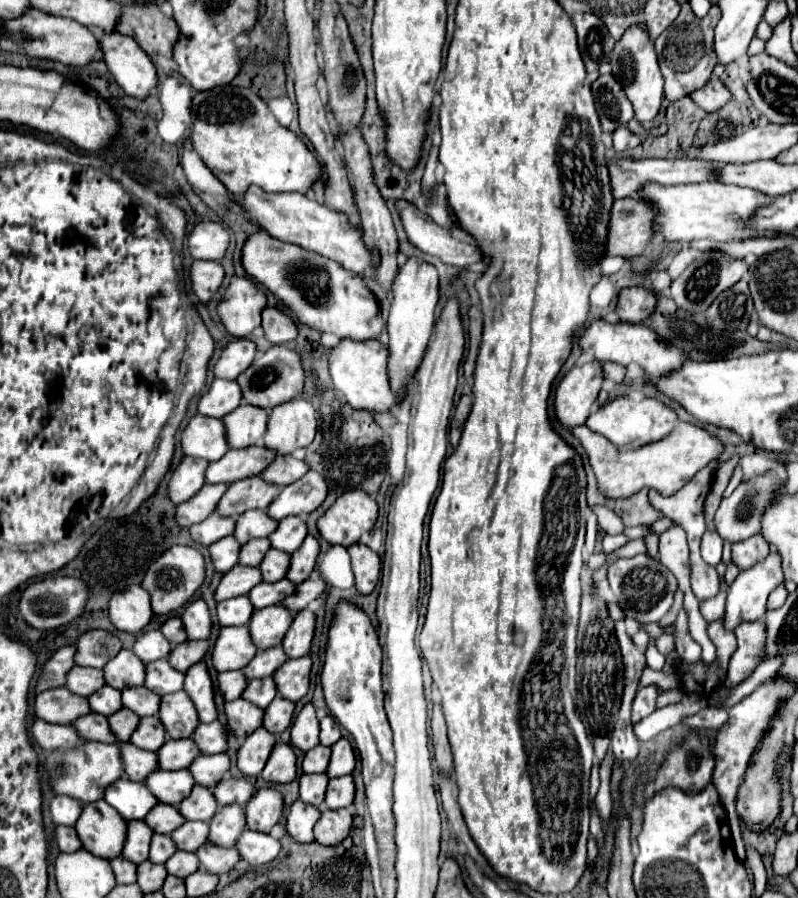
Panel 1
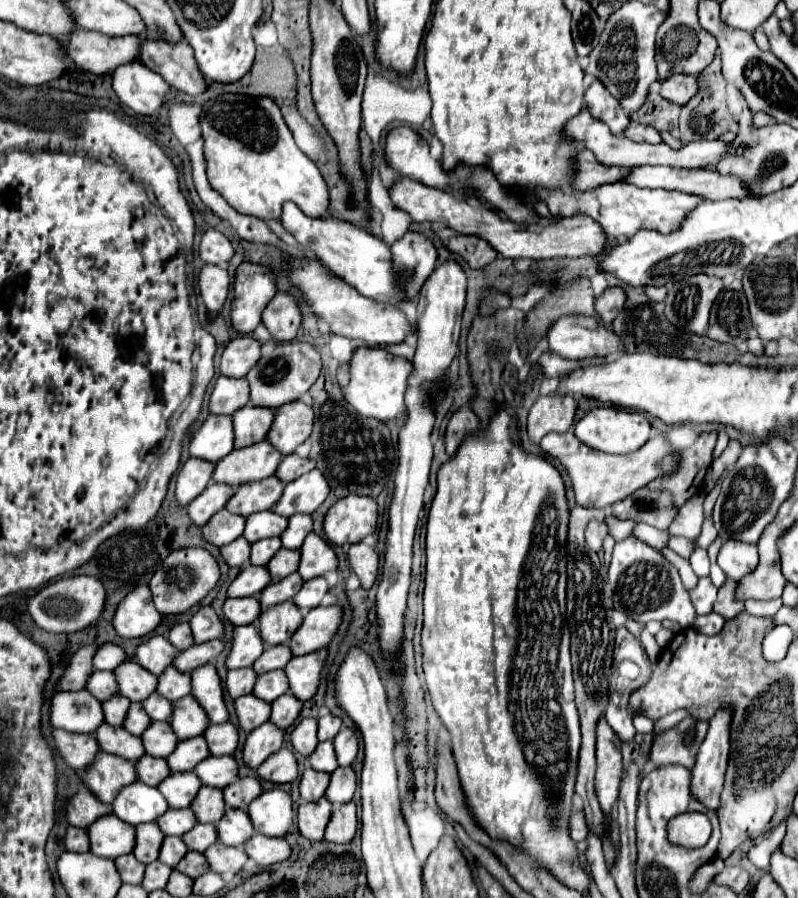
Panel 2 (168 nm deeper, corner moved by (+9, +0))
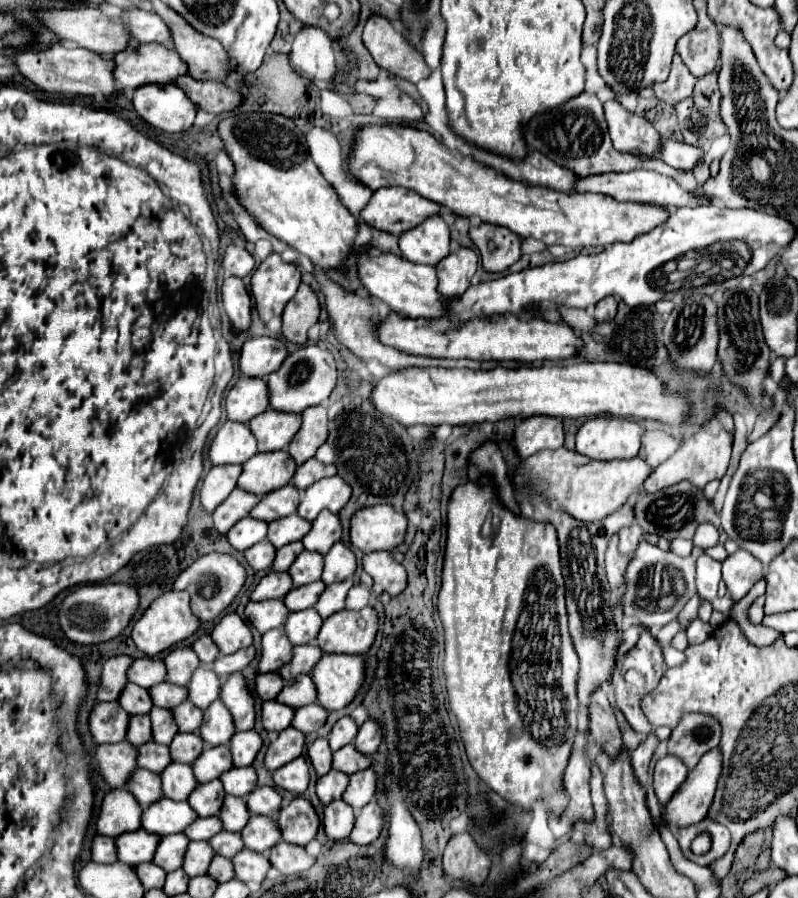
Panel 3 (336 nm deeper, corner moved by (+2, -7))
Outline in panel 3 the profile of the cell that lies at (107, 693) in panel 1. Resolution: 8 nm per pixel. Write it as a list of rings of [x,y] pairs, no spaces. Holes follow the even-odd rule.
[[[134,715],[130,717],[130,725],[128,725],[128,735],[126,739],[132,745],[144,745],[148,741],[152,741],[152,733],[150,733],[150,717],[148,715]]]

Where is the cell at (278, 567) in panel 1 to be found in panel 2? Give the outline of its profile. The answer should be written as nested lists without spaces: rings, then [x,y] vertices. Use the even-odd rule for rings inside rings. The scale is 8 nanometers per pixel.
[[[281,548],[279,554],[275,554],[275,558],[271,558],[271,562],[267,564],[267,570],[271,574],[271,582],[279,582],[285,576],[293,574],[299,566],[299,550],[285,550]]]

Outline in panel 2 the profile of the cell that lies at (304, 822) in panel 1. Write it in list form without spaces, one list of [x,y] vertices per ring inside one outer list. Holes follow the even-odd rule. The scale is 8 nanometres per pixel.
[[[321,798],[317,802],[301,804],[297,808],[297,830],[307,840],[323,840],[325,826],[331,816],[331,802],[327,798]]]

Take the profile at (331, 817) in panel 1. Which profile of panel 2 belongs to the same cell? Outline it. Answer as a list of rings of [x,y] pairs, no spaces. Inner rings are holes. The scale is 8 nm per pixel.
[[[355,802],[339,804],[331,812],[331,822],[327,824],[325,830],[325,840],[335,842],[335,844],[345,844],[351,842],[357,830],[357,806]]]

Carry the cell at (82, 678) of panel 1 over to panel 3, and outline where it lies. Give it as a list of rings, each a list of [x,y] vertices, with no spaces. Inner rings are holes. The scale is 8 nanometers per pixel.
[[[128,683],[118,699],[118,703],[130,713],[150,713],[150,709],[154,707],[154,703],[150,701],[150,691],[148,689],[142,689],[140,685],[134,685],[134,683]]]

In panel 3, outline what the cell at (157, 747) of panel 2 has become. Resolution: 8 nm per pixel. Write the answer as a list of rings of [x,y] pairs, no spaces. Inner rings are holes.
[[[178,733],[170,743],[170,755],[174,761],[192,763],[202,755],[204,747],[206,743],[202,741],[202,737],[198,737],[198,733]]]

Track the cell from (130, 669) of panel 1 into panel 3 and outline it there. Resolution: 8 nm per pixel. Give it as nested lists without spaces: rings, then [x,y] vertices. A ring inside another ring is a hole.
[[[164,681],[160,685],[154,685],[150,689],[150,695],[152,695],[154,705],[168,707],[168,709],[172,709],[174,705],[180,705],[182,701],[186,701],[186,693],[188,693],[186,687],[180,687],[180,685],[168,683],[168,681]]]

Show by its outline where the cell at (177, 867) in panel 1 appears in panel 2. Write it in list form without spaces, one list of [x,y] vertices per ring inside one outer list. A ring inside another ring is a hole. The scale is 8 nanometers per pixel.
[[[189,852],[189,854],[183,856],[183,862],[179,862],[179,866],[175,866],[173,870],[181,870],[189,878],[197,878],[197,876],[205,874],[209,870],[209,866],[207,866],[207,860],[205,860],[203,854]]]

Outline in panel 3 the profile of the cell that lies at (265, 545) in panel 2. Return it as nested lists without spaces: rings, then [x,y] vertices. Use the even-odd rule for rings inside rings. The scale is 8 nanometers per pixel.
[[[300,541],[292,543],[292,545],[286,545],[286,547],[280,547],[278,553],[276,553],[276,559],[274,559],[274,565],[272,569],[274,571],[288,571],[290,565],[294,563],[294,559],[304,551],[304,545]]]

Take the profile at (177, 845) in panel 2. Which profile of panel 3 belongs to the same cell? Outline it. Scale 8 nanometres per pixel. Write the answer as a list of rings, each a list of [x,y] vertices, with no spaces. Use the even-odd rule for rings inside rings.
[[[192,841],[188,845],[188,851],[186,851],[186,859],[184,859],[184,871],[190,875],[190,877],[196,877],[196,875],[206,875],[206,869],[210,865],[210,861],[214,859],[214,849],[210,849],[208,843],[204,841]]]

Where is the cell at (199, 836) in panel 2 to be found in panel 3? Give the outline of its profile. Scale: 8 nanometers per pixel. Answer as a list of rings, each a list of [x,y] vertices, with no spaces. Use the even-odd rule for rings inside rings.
[[[222,831],[216,837],[212,837],[210,845],[214,847],[214,851],[218,855],[224,855],[224,857],[230,857],[230,859],[234,857],[234,853],[240,853],[244,849],[242,835],[240,833],[230,833],[230,831]]]

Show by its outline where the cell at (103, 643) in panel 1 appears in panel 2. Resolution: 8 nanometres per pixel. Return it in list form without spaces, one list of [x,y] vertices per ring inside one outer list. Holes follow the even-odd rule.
[[[105,642],[101,646],[97,646],[95,656],[93,656],[93,668],[95,670],[115,670],[121,662],[125,662],[127,656],[123,652],[123,648]]]

